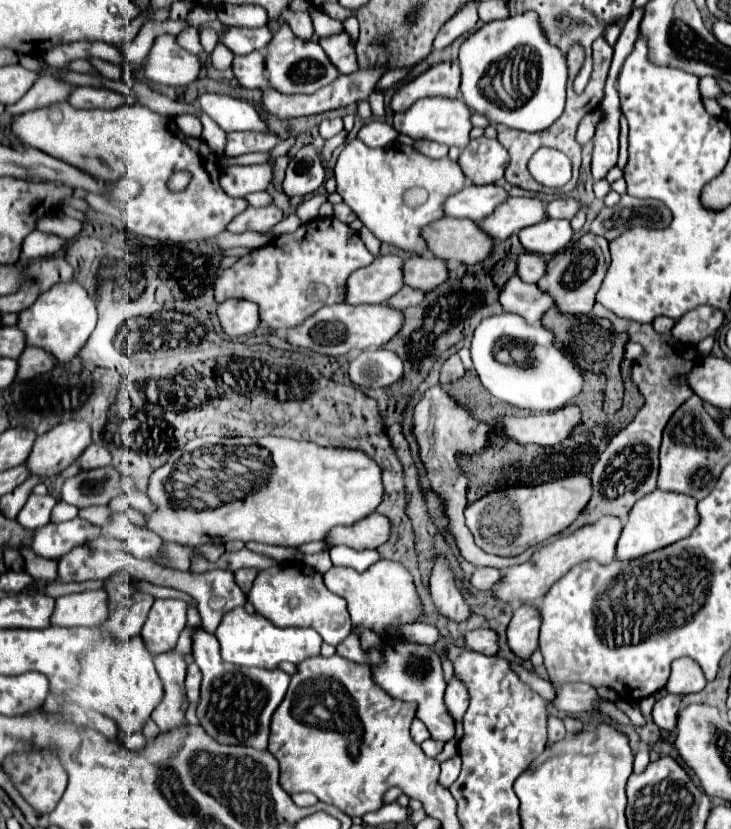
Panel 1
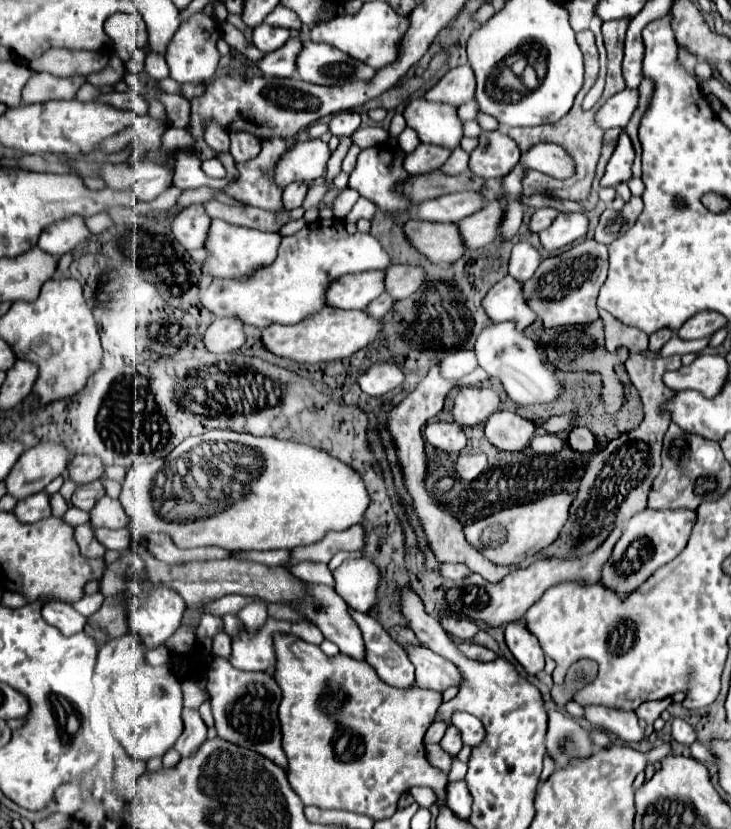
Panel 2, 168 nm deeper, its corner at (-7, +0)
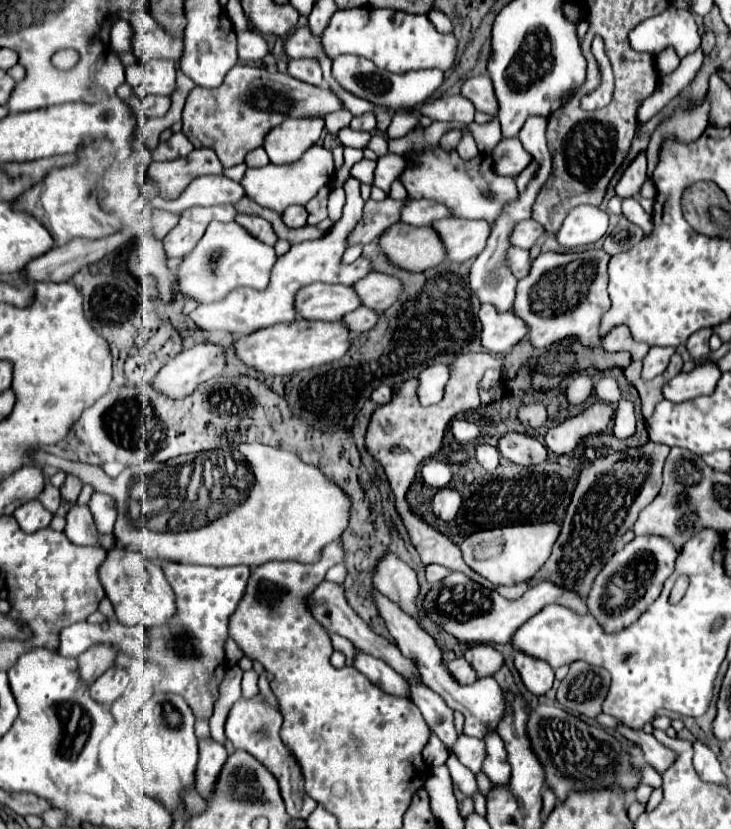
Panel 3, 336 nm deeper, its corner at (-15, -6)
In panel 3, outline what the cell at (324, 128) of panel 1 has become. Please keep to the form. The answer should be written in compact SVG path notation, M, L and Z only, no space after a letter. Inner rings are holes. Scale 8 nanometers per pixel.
M365 113L365 115L353 117L351 129L355 129L355 131L369 131L371 133L375 129L375 115L373 113Z

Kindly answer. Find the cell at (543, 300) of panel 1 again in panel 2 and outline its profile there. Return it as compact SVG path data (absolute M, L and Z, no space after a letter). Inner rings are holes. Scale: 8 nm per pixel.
M509 275L495 283L481 303L491 323L513 321L515 327L523 331L535 321L535 313L527 307L527 303L523 303L521 283L511 279Z

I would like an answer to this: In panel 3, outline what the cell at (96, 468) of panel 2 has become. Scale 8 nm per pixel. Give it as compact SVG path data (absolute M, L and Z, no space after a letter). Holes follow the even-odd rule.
M67 475L65 483L61 485L61 497L67 499L67 501L77 501L77 497L81 493L81 487L83 487L83 481L79 477Z

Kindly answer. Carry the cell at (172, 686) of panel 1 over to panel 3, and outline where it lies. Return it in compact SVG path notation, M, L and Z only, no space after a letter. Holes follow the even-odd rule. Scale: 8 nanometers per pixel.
M213 737L199 739L199 761L195 767L195 787L201 797L207 797L217 781L217 775L227 759L227 751Z

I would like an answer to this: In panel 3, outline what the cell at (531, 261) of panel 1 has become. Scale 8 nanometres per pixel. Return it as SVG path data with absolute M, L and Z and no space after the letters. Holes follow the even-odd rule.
M511 247L509 253L509 265L511 265L511 271L517 279L521 277L527 277L527 273L531 271L531 265L533 265L533 257L529 255L527 249L519 249L519 247Z

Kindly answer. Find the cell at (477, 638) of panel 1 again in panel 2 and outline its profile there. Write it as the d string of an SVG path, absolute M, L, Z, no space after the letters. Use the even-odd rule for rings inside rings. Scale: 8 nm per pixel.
M459 643L457 649L459 649L467 659L473 659L473 661L483 661L483 663L487 663L487 661L493 661L493 659L497 657L493 651L481 647L481 645L477 645L477 643Z

